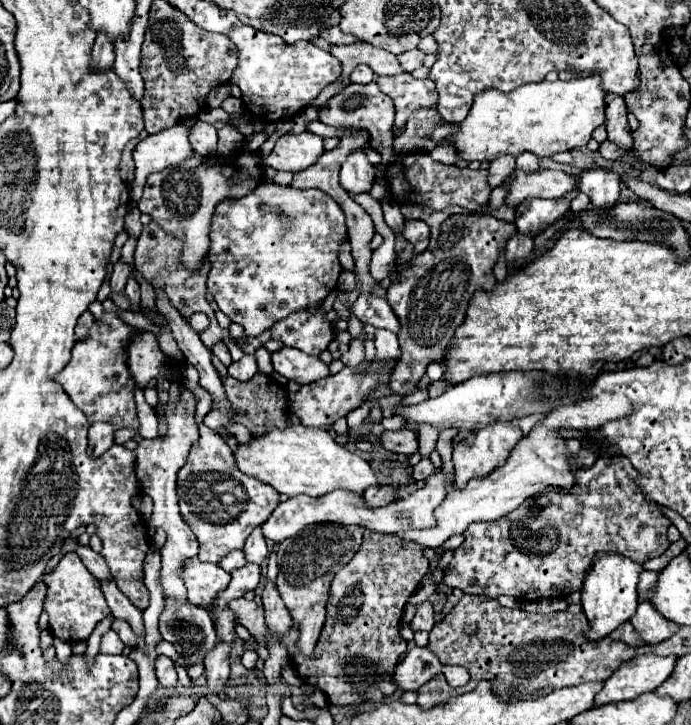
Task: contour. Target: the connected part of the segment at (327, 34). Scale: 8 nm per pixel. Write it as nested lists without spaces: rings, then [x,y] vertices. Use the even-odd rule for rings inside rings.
[[[330,27],[330,29],[324,29],[320,33],[320,37],[324,37],[330,45],[350,45],[350,43],[356,43],[358,39],[354,35],[346,35],[340,31],[340,27]]]

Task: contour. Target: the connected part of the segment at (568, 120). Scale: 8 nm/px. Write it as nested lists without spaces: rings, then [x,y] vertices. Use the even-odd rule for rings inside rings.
[[[588,75],[588,77],[574,77],[570,81],[538,81],[538,83],[524,83],[522,87],[514,89],[512,93],[500,93],[498,89],[488,89],[480,93],[474,99],[474,105],[468,113],[468,117],[460,123],[460,131],[448,141],[454,141],[454,147],[460,151],[460,157],[466,161],[484,161],[484,159],[496,159],[498,155],[518,155],[522,151],[530,151],[538,157],[550,157],[560,151],[580,149],[584,147],[592,131],[604,123],[604,95],[600,75]]]

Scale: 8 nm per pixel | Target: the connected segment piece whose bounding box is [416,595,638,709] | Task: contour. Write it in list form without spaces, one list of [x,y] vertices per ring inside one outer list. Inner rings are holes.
[[[462,595],[462,599],[458,601],[458,605],[444,617],[444,621],[436,623],[436,627],[430,631],[430,643],[428,649],[432,649],[442,665],[462,665],[468,669],[470,673],[470,681],[460,689],[460,687],[448,687],[446,679],[442,673],[434,675],[426,685],[420,687],[418,691],[418,705],[428,709],[436,703],[446,701],[450,695],[460,695],[466,691],[472,691],[480,679],[490,679],[494,685],[494,689],[506,697],[510,697],[512,693],[518,697],[518,693],[522,697],[536,693],[548,693],[554,689],[562,689],[568,685],[578,685],[578,683],[586,683],[586,681],[596,681],[602,679],[606,681],[622,663],[630,661],[636,657],[638,647],[626,645],[622,641],[614,641],[610,637],[604,637],[600,641],[590,641],[586,637],[586,633],[590,631],[590,625],[586,621],[584,613],[572,615],[568,611],[556,611],[550,615],[538,615],[538,613],[528,613],[522,609],[508,609],[502,607],[496,599],[484,599],[480,595]],[[464,627],[476,627],[474,635],[468,635],[464,631]]]

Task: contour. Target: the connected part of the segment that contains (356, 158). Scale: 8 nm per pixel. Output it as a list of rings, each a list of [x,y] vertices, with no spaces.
[[[364,149],[352,151],[340,169],[340,185],[352,193],[370,191],[374,183],[374,167],[368,161]]]

